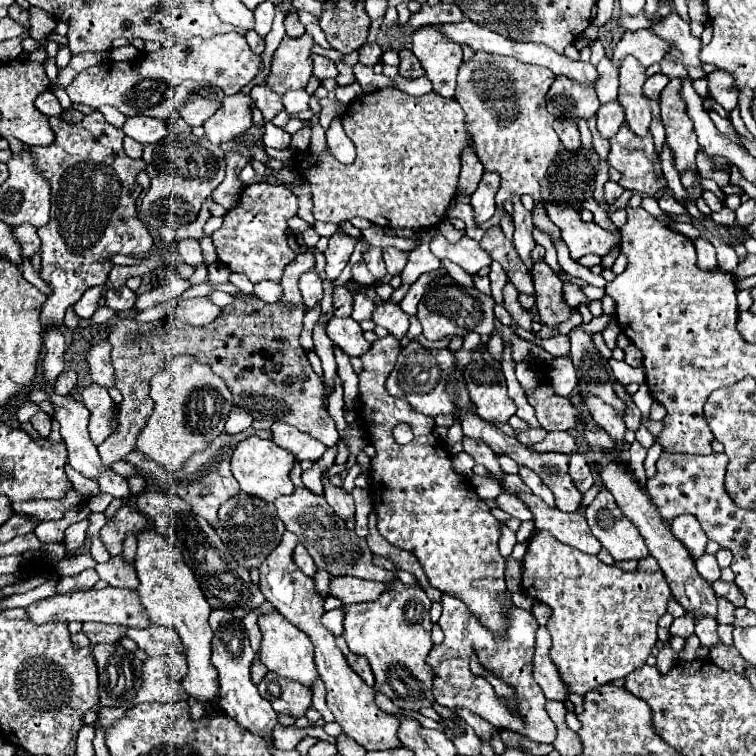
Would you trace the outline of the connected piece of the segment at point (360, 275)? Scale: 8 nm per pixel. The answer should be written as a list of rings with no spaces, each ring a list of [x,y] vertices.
[[[364,263],[352,265],[352,279],[354,279],[356,283],[364,283],[364,285],[374,285],[374,283],[376,283],[376,281],[374,281],[374,275],[366,269]]]

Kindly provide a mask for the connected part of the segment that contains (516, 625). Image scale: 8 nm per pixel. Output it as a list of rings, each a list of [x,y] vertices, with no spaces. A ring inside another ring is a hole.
[[[442,595],[442,615],[440,615],[440,627],[444,631],[444,641],[440,645],[434,645],[428,657],[428,663],[434,669],[434,699],[450,709],[468,709],[476,713],[478,717],[492,723],[496,729],[510,729],[516,731],[532,741],[538,743],[552,743],[556,739],[556,725],[548,717],[544,705],[546,697],[542,689],[536,685],[532,677],[532,655],[534,655],[534,635],[538,629],[538,623],[534,615],[526,609],[520,609],[516,605],[506,607],[506,629],[504,633],[492,633],[488,627],[480,625],[480,621],[470,613],[468,605],[460,601],[456,595]],[[472,655],[478,657],[480,665],[494,673],[498,679],[506,681],[506,685],[512,687],[514,699],[516,699],[516,711],[510,711],[506,707],[506,701],[498,697],[492,689],[492,685],[482,675],[470,673],[470,659]]]

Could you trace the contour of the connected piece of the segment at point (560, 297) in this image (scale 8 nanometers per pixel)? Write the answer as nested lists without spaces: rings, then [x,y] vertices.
[[[544,261],[534,263],[532,279],[536,285],[536,307],[542,325],[556,329],[572,315],[572,307],[564,299],[564,285]]]

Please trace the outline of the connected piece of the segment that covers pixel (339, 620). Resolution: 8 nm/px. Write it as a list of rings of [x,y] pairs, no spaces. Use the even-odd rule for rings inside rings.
[[[336,607],[336,609],[332,609],[332,611],[322,615],[324,627],[330,629],[336,637],[342,635],[342,625],[344,625],[344,615],[342,613],[344,613],[344,607]]]

